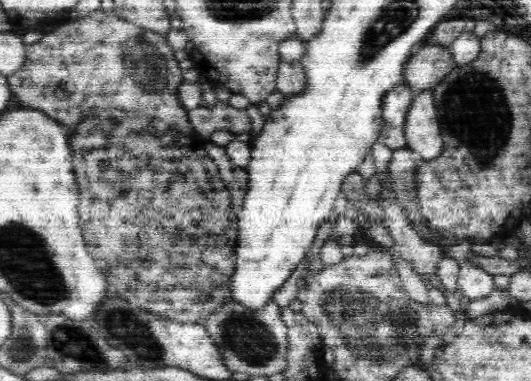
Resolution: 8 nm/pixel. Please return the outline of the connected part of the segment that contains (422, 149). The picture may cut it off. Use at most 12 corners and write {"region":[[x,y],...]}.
{"region":[[434,89],[412,100],[404,123],[406,147],[435,159],[443,147]]}

